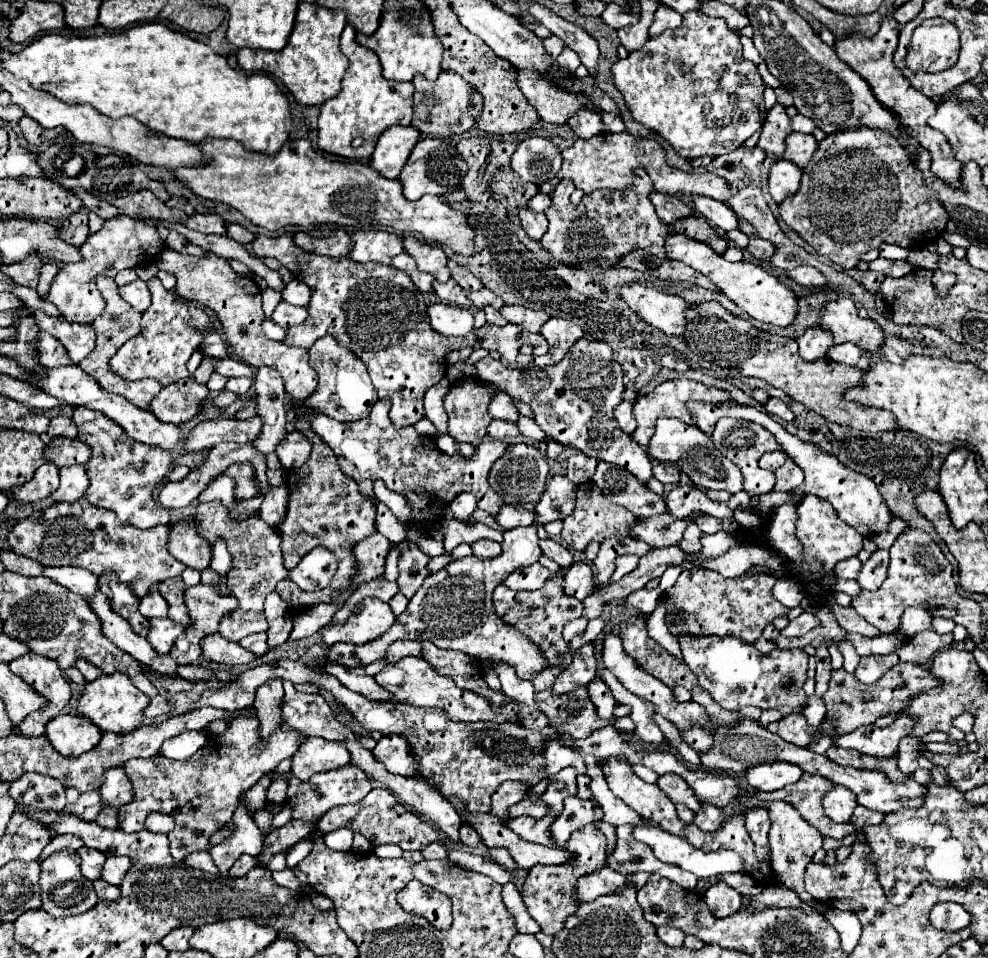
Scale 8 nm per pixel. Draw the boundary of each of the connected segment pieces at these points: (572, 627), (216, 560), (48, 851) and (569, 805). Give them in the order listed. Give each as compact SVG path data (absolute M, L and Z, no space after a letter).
M580 617L580 619L570 621L568 625L564 625L564 639L566 639L566 641L572 641L572 639L574 639L574 635L580 635L580 633L584 631L586 623L588 623L588 621L586 621L584 617Z
M220 539L212 547L212 569L218 571L220 575L226 575L230 571L230 567L232 567L232 557L226 549L226 543Z
M56 835L48 845L46 849L42 851L40 855L40 861L44 861L48 855L52 855L54 851L60 851L60 849L74 849L78 851L80 847L84 847L84 843L80 841L80 837L72 837L72 835Z
M568 797L564 803L562 815L550 827L552 837L558 845L564 845L576 829L582 829L588 823L600 821L602 815L604 813L596 801L584 801L578 797Z

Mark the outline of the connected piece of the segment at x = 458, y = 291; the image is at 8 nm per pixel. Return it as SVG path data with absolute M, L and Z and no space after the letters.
M446 281L446 283L434 283L434 293L438 295L438 299L442 303L452 303L452 305L458 305L458 307L464 307L464 309L470 309L472 307L472 301L468 299L468 293L454 281Z

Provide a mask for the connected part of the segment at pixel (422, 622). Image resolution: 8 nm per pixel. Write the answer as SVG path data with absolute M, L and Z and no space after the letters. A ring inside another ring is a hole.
M552 477L548 481L546 491L542 493L540 503L536 505L536 527L516 527L504 531L502 553L494 559L478 559L464 557L448 563L444 569L428 575L424 585L410 599L406 611L396 619L392 629L384 631L376 641L368 641L368 645L348 645L336 643L330 647L326 659L338 661L346 667L366 667L378 659L386 657L386 649L390 643L398 639L424 639L432 641L442 649L462 651L476 659L490 659L492 663L504 663L516 669L520 679L532 679L536 673L548 667L548 659L540 653L540 647L532 643L528 637L520 635L512 625L504 623L492 605L494 589L506 581L506 577L520 569L534 565L542 551L538 547L538 525L544 521L564 519L572 513L576 505L576 485L568 477Z

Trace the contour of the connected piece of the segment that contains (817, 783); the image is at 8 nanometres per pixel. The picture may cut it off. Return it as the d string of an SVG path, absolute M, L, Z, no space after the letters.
M804 773L800 777L800 781L776 791L776 793L750 793L750 795L758 797L760 801L786 801L792 807L796 807L810 825L820 829L822 835L832 837L832 839L844 839L846 835L856 833L858 829L844 829L840 823L834 823L832 819L824 815L820 801L832 785L834 785L832 781L826 781L820 775Z

